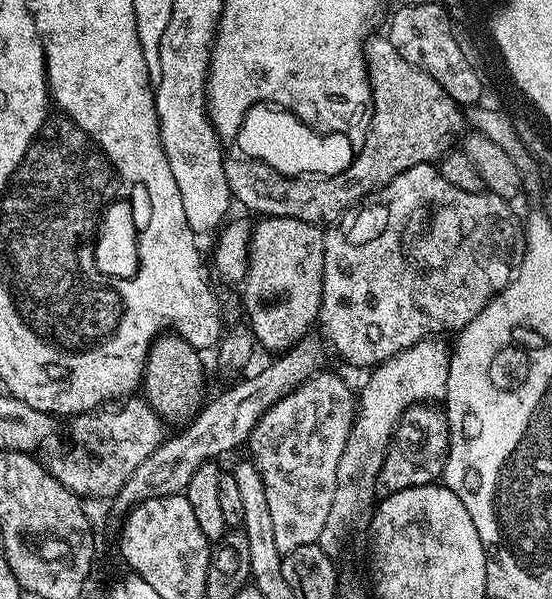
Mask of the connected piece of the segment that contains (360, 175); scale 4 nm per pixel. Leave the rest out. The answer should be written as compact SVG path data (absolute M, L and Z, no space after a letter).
M370 37L365 43L365 67L369 70L369 83L373 93L369 131L365 137L365 143L356 151L350 167L339 172L338 175L329 177L293 177L281 175L275 168L253 158L229 156L225 160L225 171L233 202L243 204L246 210L257 216L294 218L324 227L326 224L342 221L354 207L364 202L370 194L376 194L395 176L407 172L407 168L415 168L415 164L424 162L436 163L454 149L453 141L465 126L465 118L461 115L464 114L462 107L457 105L455 99L434 78L427 76L427 72L403 60L403 56L399 56L395 44L391 44L388 37L377 37Z

